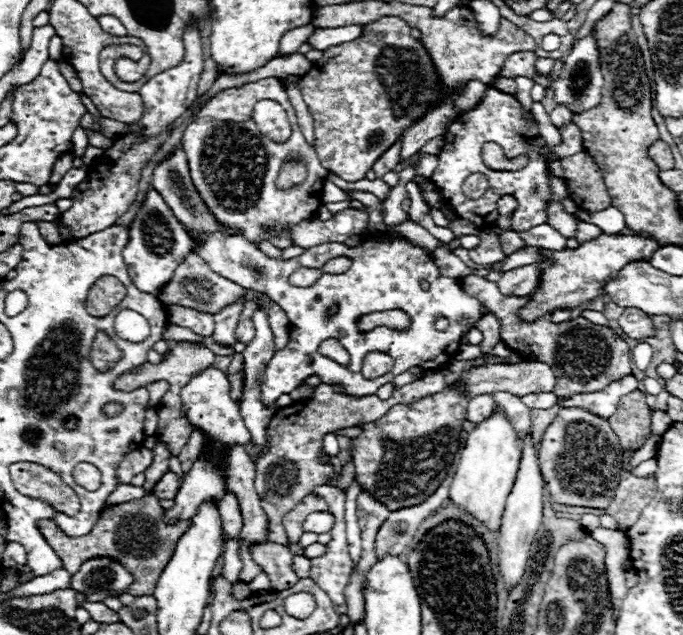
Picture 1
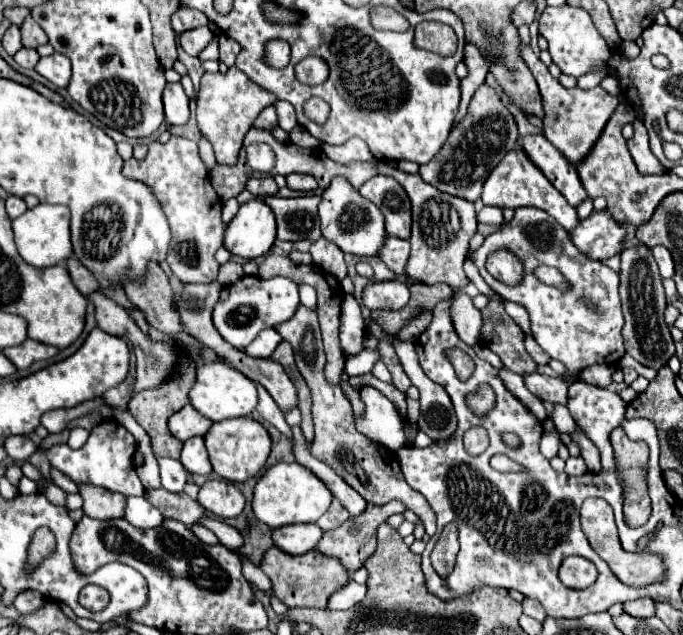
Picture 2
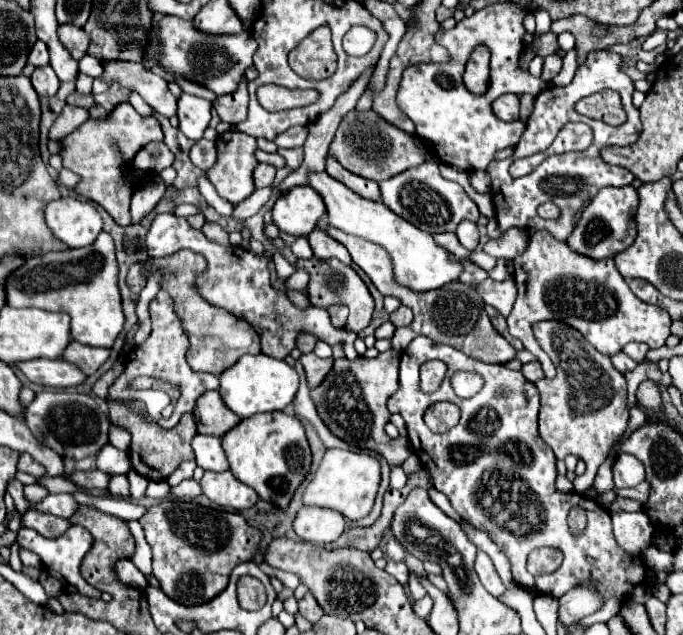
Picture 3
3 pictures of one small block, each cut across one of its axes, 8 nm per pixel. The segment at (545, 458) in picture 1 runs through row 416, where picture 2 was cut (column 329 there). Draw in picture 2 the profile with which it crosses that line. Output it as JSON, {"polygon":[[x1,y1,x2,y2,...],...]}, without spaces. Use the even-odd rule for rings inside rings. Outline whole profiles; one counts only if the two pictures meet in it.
{"polygon":[[270,546,264,552,264,558,260,562,260,568,264,574,272,580,274,596,284,602,288,608,324,608,328,606,328,600,334,592,344,588,350,582,350,572,342,566,342,562,334,556,326,556,318,550,310,550,300,556,292,556,288,552,282,552,276,546]]}

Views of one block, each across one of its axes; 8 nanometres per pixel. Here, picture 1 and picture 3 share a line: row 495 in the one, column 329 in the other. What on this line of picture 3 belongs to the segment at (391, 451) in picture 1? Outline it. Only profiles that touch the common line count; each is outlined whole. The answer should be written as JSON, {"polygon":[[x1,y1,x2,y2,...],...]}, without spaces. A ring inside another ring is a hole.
{"polygon":[[396,350,382,352,376,358,366,356,358,356,356,360,336,358,332,370,322,380,322,384,310,390,310,398,314,400,320,418,334,436,362,450,378,452,380,456,386,458,390,468,402,466,402,462,412,454,412,446,404,436,392,440,384,432,384,426,390,420,386,400,400,388,398,364,400,364,400,352]]}

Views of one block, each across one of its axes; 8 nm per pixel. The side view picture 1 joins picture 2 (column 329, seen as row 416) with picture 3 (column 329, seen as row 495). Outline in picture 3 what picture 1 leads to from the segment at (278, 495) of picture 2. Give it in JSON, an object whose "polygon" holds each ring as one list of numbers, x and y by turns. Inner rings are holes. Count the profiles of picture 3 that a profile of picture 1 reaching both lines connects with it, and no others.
{"polygon":[[326,450,314,478,308,482,302,502,304,506,332,508,340,512,346,520,360,520,372,510,376,492,380,484,380,464,376,456,352,450]]}

